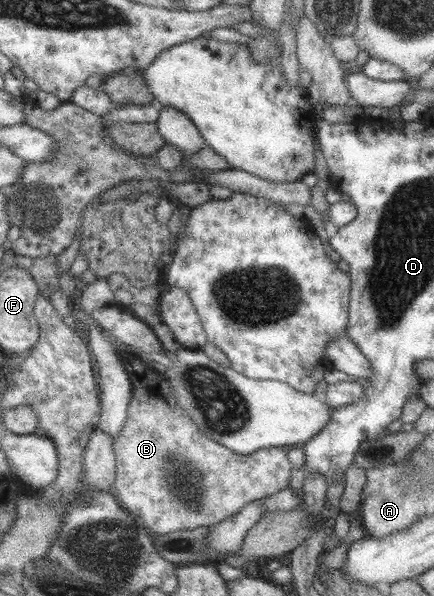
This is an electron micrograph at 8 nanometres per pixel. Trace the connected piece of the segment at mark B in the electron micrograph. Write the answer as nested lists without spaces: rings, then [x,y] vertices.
[[[124,346],[116,347],[116,350],[121,365],[129,373],[133,396],[126,423],[115,437],[118,477],[114,493],[120,506],[128,510],[143,527],[153,534],[164,536],[182,530],[212,527],[235,516],[252,502],[264,500],[266,496],[270,497],[290,487],[295,468],[288,459],[288,448],[264,448],[250,454],[232,451],[205,434],[176,401],[170,401],[165,387],[152,376],[150,365],[142,362],[139,356],[126,351]]]

